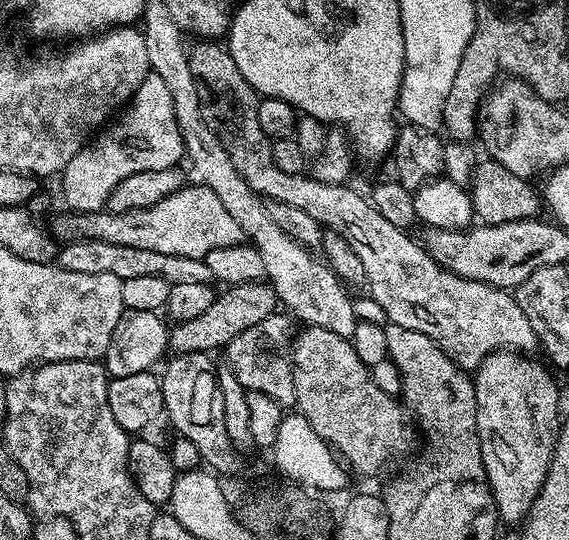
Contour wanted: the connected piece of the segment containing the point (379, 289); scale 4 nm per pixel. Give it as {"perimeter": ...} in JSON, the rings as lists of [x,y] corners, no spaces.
{"perimeter":[[[201,40],[196,44],[198,46],[194,50],[192,47],[188,55],[189,67],[193,78],[197,81],[201,111],[205,122],[217,133],[217,139],[227,150],[227,156],[231,156],[231,164],[235,164],[239,176],[243,176],[243,180],[247,180],[250,188],[264,199],[291,204],[291,208],[301,208],[303,212],[307,212],[307,216],[321,223],[322,227],[339,232],[339,236],[343,236],[347,244],[355,248],[355,256],[363,260],[363,272],[367,287],[369,286],[369,294],[377,301],[378,308],[386,314],[389,322],[399,324],[399,328],[407,328],[415,332],[423,332],[423,336],[431,336],[431,340],[439,344],[442,352],[448,354],[449,359],[466,372],[476,371],[481,361],[488,354],[494,354],[496,350],[533,352],[529,350],[538,349],[539,343],[531,328],[531,320],[523,316],[523,308],[519,308],[516,297],[510,291],[467,280],[463,276],[443,269],[425,251],[424,245],[418,239],[416,242],[415,239],[408,238],[410,235],[406,231],[395,228],[395,224],[390,224],[373,207],[372,201],[366,195],[364,198],[359,191],[352,190],[352,185],[323,184],[304,173],[283,172],[283,168],[275,164],[273,142],[265,135],[263,128],[259,128],[257,119],[259,95],[251,88],[249,79],[243,76],[243,72],[239,72],[235,60],[224,45],[213,40]]]}

